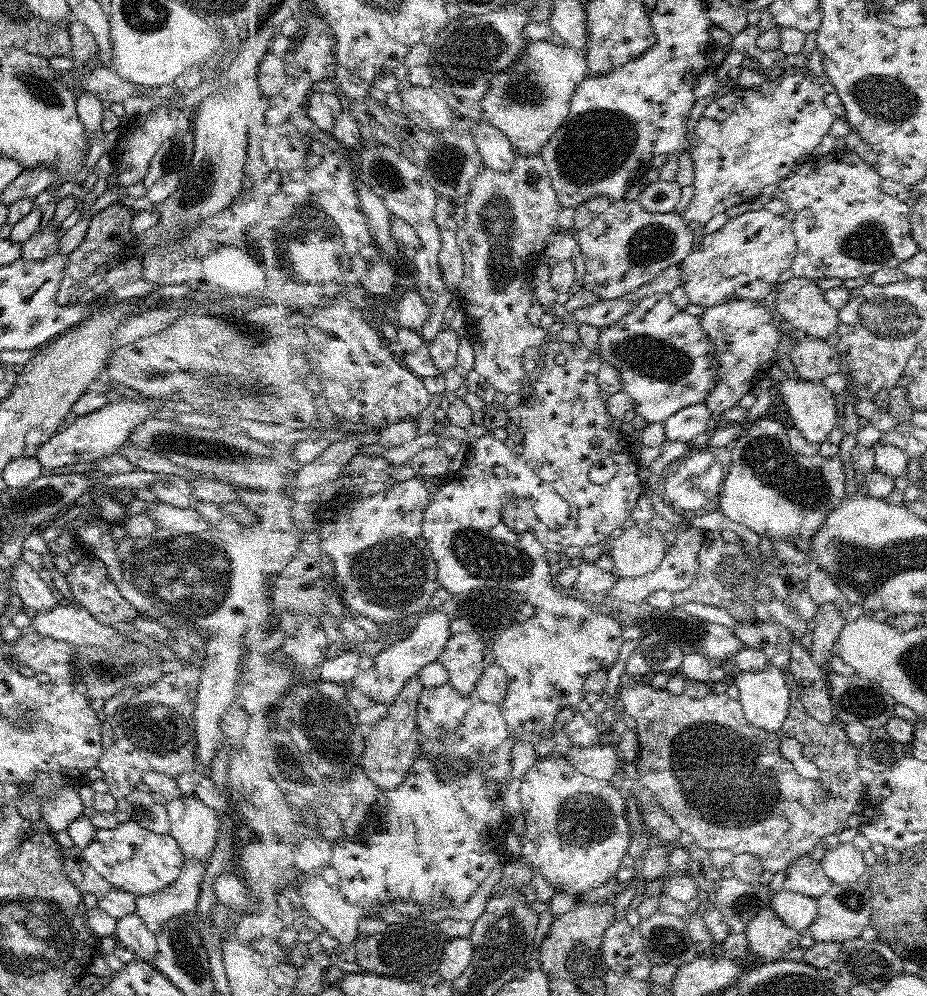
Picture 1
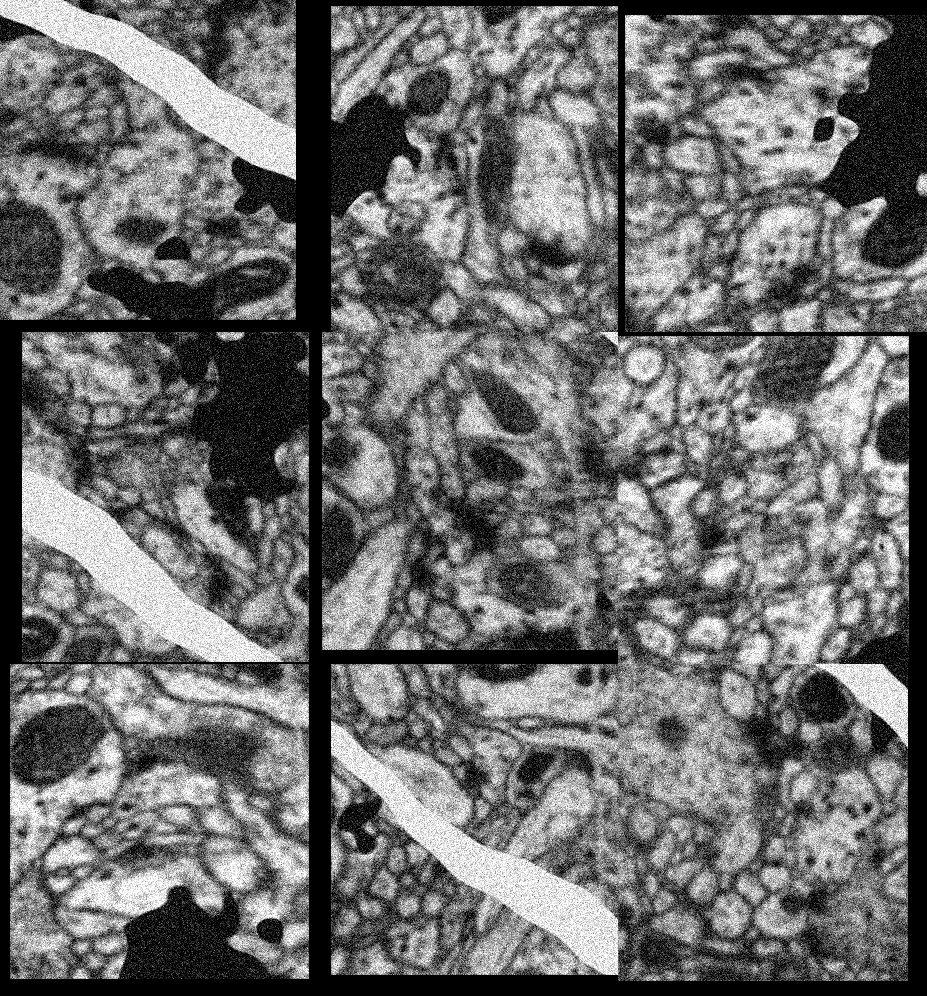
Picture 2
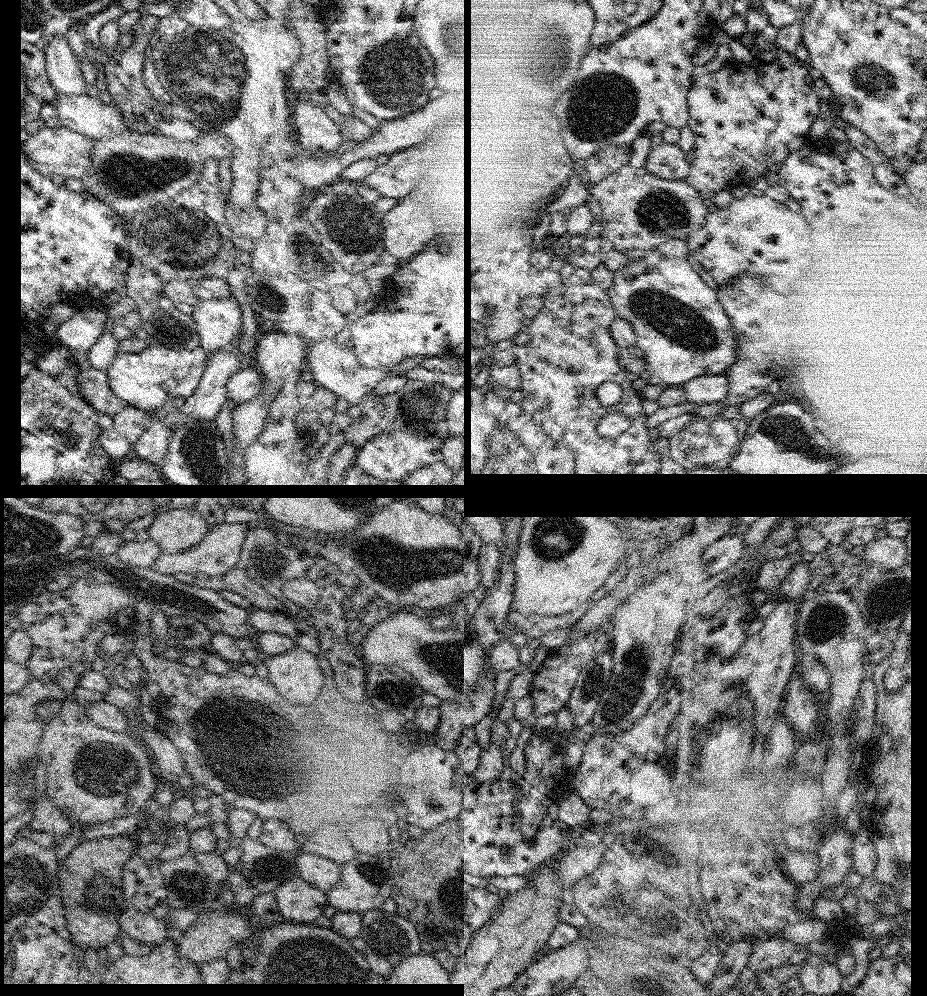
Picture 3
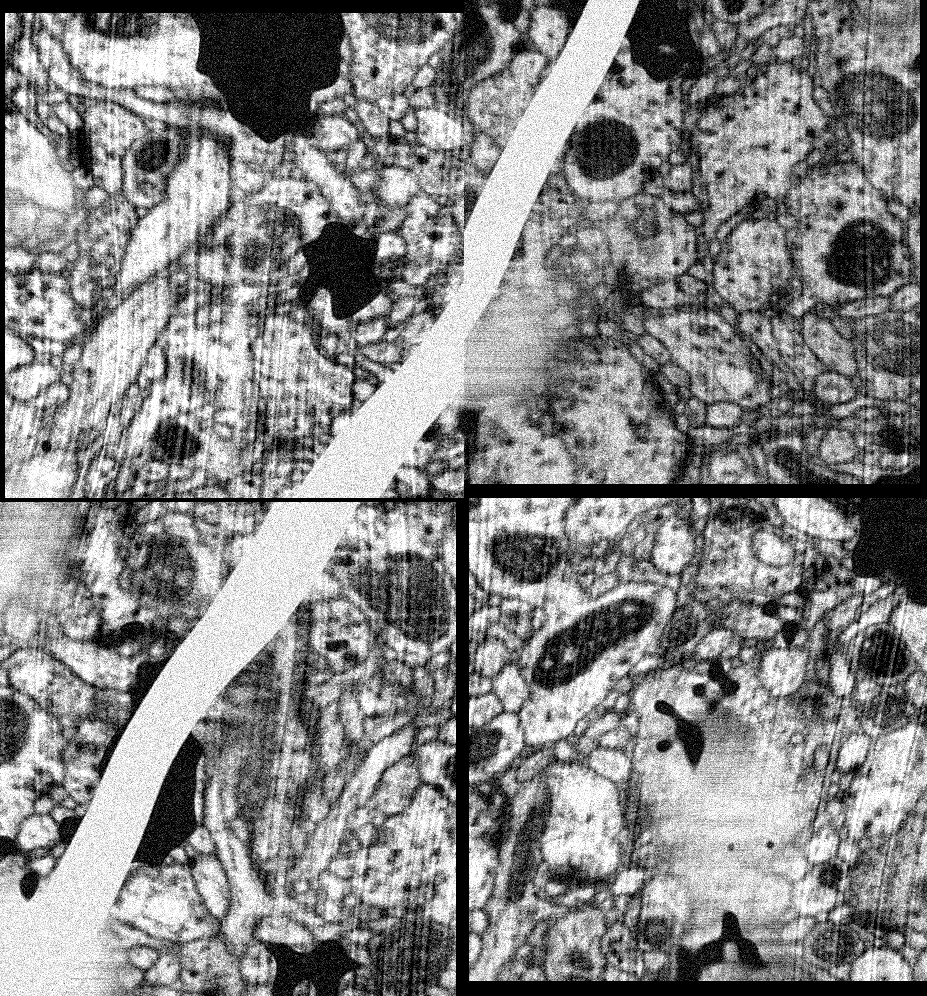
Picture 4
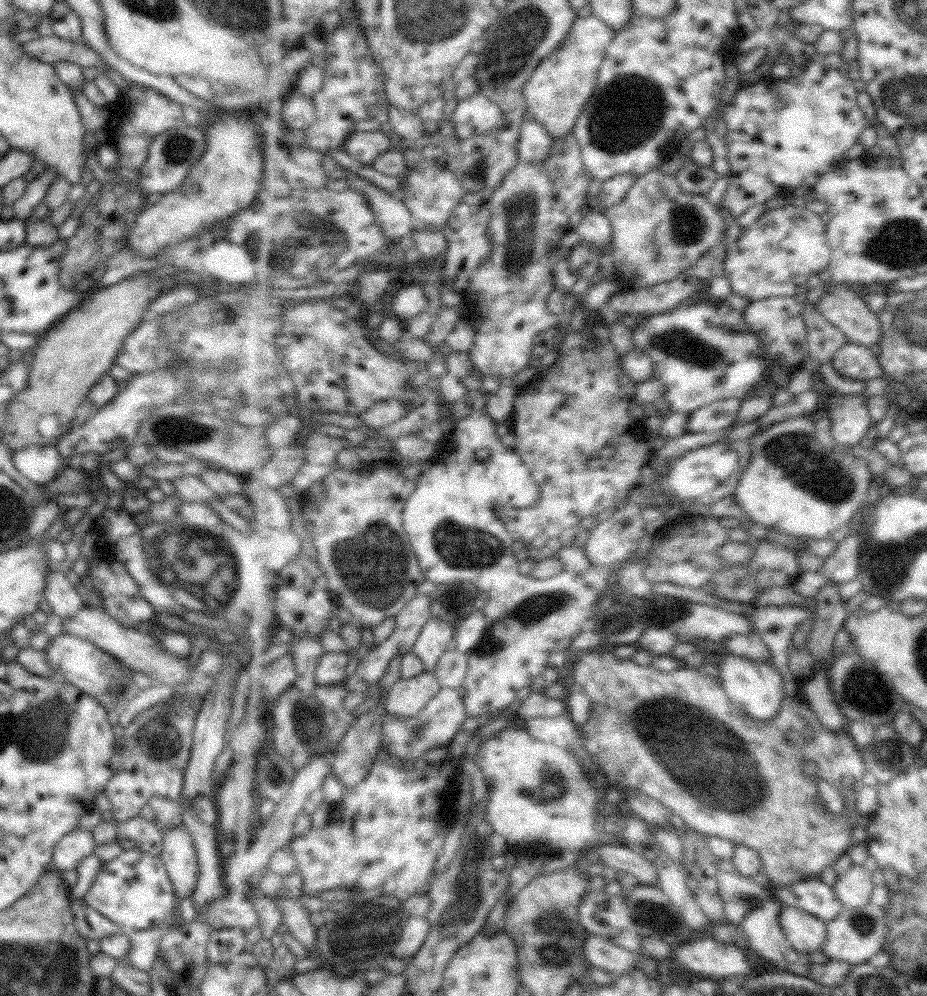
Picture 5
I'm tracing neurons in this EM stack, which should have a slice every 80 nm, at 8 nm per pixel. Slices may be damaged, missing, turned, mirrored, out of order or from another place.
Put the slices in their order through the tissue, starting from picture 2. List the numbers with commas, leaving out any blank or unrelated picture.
2, 4, 5, 1, 3

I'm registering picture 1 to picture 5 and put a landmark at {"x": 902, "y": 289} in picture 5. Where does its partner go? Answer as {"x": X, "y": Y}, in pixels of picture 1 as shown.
{"x": 865, "y": 283}

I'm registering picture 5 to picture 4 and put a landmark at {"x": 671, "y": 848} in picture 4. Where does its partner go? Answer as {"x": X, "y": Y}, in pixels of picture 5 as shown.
{"x": 668, "y": 840}

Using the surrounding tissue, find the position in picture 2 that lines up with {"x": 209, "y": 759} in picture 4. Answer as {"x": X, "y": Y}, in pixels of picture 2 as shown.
{"x": 224, "y": 741}

